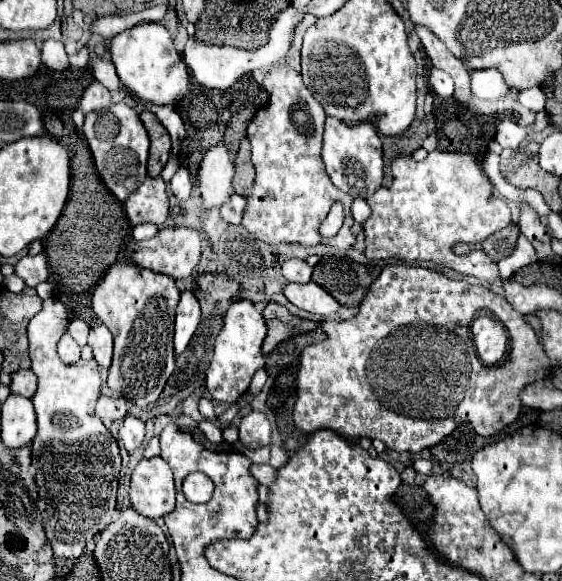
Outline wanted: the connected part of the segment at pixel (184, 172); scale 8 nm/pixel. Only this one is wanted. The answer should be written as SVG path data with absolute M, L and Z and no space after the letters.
M179 168L175 172L175 176L171 178L171 192L179 198L179 200L187 200L191 196L193 190L193 182L191 182L191 174L187 168Z

